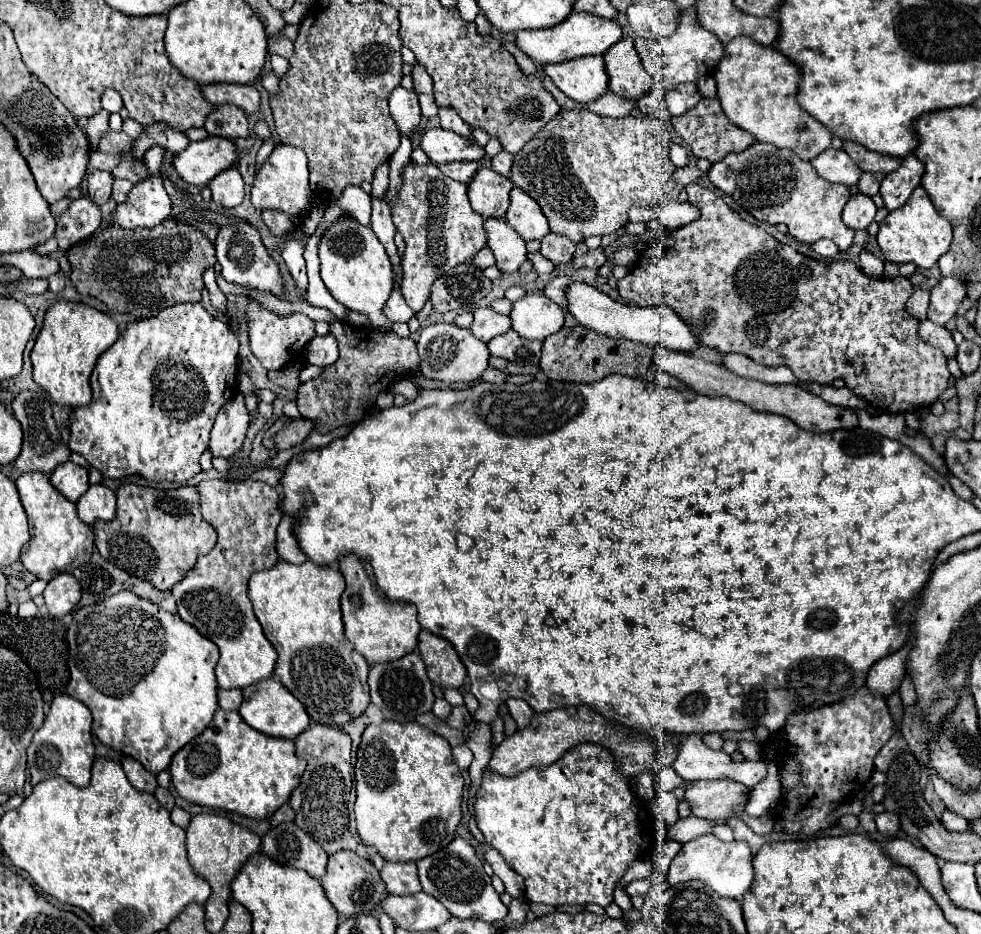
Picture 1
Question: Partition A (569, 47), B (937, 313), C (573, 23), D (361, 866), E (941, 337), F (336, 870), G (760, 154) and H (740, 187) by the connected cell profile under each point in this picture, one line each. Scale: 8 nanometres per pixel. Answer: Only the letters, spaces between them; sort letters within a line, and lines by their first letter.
A C
B
D F
E
G H

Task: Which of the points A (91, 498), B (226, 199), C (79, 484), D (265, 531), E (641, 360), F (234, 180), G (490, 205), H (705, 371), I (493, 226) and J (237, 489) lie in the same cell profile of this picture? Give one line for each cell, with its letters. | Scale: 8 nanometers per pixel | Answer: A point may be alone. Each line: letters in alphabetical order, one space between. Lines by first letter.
A
B F
C
D J
E
G
H
I

